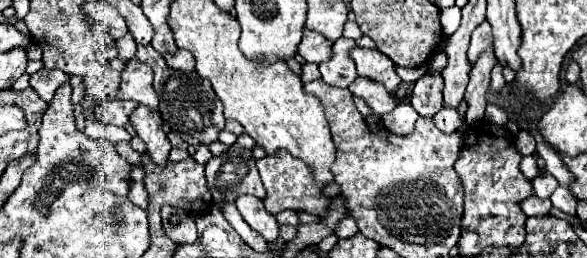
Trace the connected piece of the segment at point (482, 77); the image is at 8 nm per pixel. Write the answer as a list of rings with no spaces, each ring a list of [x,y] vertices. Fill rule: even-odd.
[[[486,48],[472,66],[470,82],[468,82],[466,96],[464,96],[464,100],[468,102],[466,124],[474,124],[484,116],[486,92],[488,92],[488,86],[490,86],[490,72],[492,72],[494,64],[496,64],[496,56],[494,56],[492,48]]]

